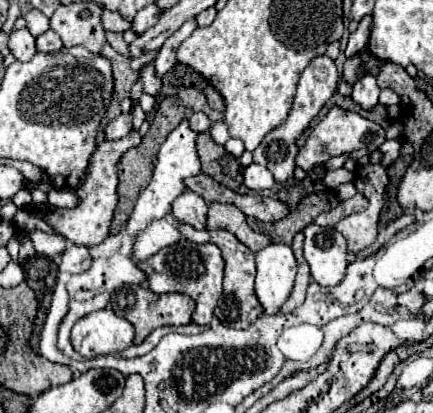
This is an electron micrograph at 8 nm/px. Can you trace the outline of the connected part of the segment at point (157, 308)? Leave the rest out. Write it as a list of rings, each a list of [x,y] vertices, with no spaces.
[[[123,285],[111,299],[111,307],[113,311],[131,321],[135,325],[135,345],[143,343],[145,337],[157,329],[157,327],[163,327],[163,325],[187,325],[191,323],[191,315],[195,311],[195,303],[189,295],[183,295],[183,293],[167,293],[167,295],[157,295],[141,285]]]

